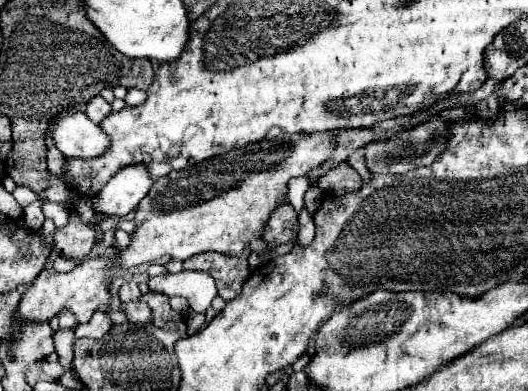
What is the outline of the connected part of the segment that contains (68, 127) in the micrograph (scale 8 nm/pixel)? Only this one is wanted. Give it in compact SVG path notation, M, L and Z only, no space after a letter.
M83 112L61 118L53 128L53 142L69 158L95 158L109 146L109 138L105 138L101 126L89 122Z

